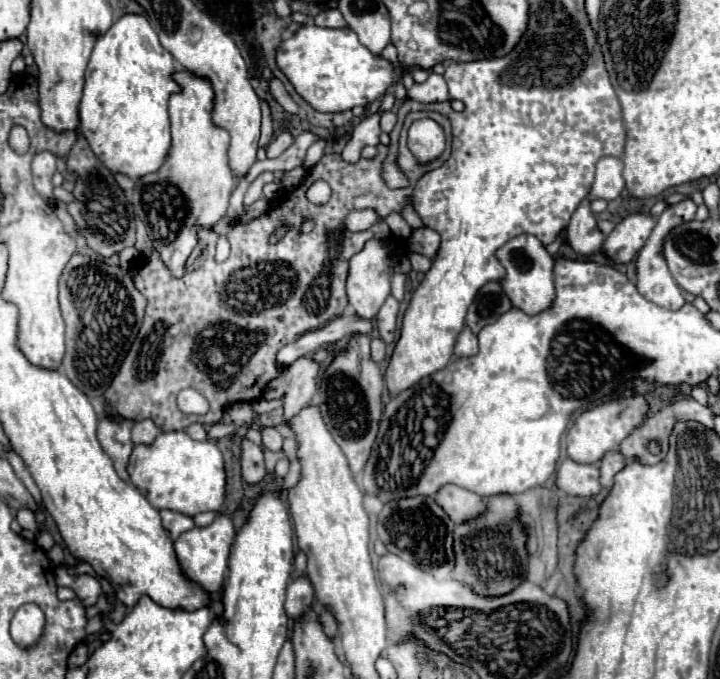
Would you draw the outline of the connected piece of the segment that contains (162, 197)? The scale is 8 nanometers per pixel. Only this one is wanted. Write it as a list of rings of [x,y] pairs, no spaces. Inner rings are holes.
[[[186,69],[172,73],[180,91],[170,95],[168,113],[172,125],[172,145],[168,159],[152,175],[144,175],[134,185],[132,205],[144,221],[152,245],[160,251],[162,261],[174,277],[184,275],[184,263],[196,247],[196,233],[210,229],[226,215],[228,199],[234,189],[234,173],[228,165],[230,135],[214,125],[214,89],[204,77]]]

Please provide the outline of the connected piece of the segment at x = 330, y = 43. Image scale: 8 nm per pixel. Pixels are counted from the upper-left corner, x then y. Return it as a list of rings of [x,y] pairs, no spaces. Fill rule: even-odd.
[[[302,25],[292,39],[280,43],[276,61],[296,91],[316,111],[324,113],[338,113],[356,105],[368,105],[384,97],[394,85],[396,65],[382,55],[372,55],[372,51],[358,41],[358,35],[350,27],[330,29]]]

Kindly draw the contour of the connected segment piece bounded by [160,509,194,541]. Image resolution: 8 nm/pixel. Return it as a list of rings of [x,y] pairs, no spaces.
[[[162,509],[160,511],[160,517],[162,517],[162,523],[164,523],[164,529],[170,533],[172,541],[178,539],[178,535],[182,535],[184,531],[190,531],[194,527],[194,521],[192,517],[186,517],[182,513],[176,513],[176,511],[168,511],[168,509]]]

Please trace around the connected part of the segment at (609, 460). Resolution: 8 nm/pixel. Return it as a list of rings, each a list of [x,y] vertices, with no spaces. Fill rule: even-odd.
[[[606,451],[600,461],[600,485],[610,489],[614,483],[614,475],[624,467],[626,459],[620,455],[620,451]]]

